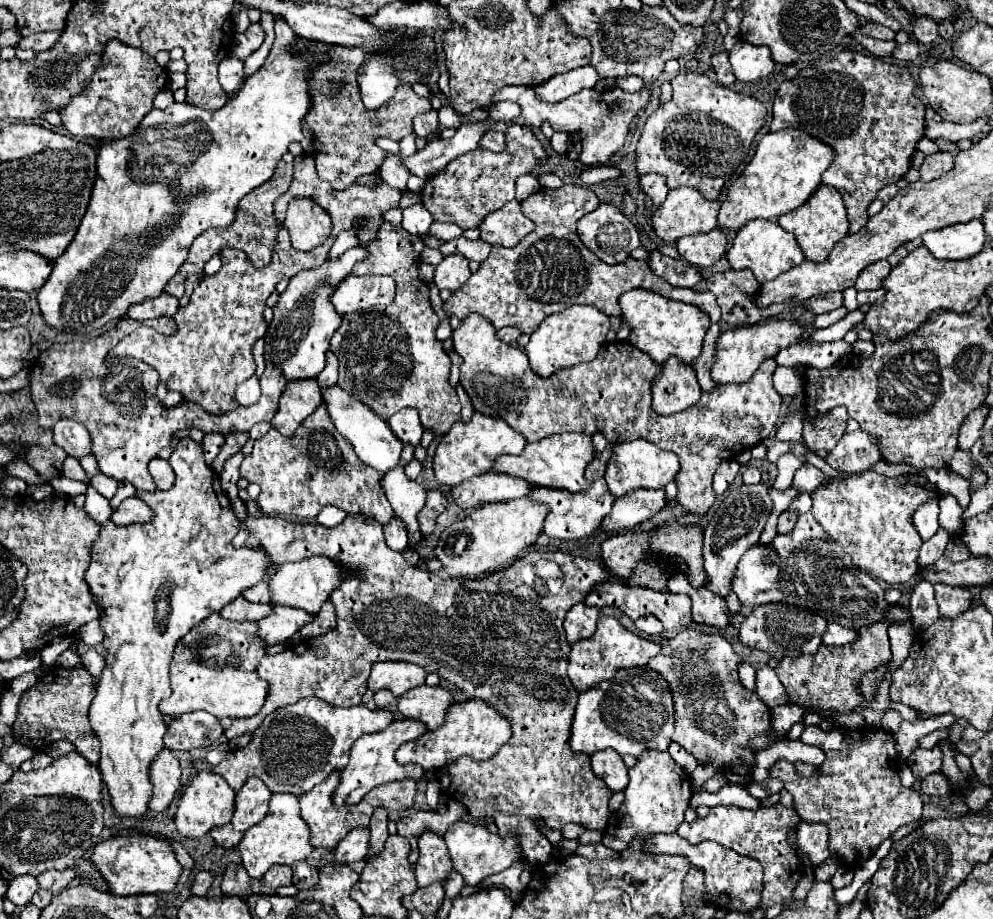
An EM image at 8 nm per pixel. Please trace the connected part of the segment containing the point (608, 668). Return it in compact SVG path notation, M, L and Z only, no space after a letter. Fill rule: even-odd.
M602 616L598 620L596 634L590 640L582 640L582 642L572 644L572 652L568 658L570 660L568 676L574 682L578 692L586 692L592 686L596 686L598 682L614 678L614 674L620 668L646 668L650 658L654 658L654 654L658 654L658 652L660 652L660 644L632 634L616 618Z

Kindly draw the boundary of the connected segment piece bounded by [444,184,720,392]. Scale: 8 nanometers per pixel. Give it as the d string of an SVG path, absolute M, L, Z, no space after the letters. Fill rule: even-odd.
M564 184L558 190L540 188L536 194L528 196L522 202L522 212L534 222L534 230L524 236L514 248L492 246L490 256L480 264L478 272L468 278L462 290L454 292L444 302L446 314L464 320L466 316L476 312L486 316L486 320L492 322L496 330L504 326L516 326L524 334L532 334L546 316L566 310L574 304L594 306L608 316L620 316L622 312L618 306L618 296L632 288L646 288L652 292L666 294L672 300L696 304L712 316L712 324L704 338L702 354L692 362L692 368L696 370L702 390L714 390L716 382L710 376L710 364L714 362L714 348L720 336L720 306L716 304L716 298L710 292L694 292L690 288L670 286L664 278L658 278L642 260L628 258L626 262L616 266L602 262L594 252L590 252L582 244L576 234L576 222L584 214L592 212L598 204L598 196L590 188L578 184Z

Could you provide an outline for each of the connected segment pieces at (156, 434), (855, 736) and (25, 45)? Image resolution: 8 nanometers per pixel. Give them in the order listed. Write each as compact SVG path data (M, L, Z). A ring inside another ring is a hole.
M122 318L112 330L88 336L86 340L74 340L66 344L48 346L32 364L30 390L38 410L38 422L42 428L52 428L60 418L72 418L80 422L92 436L92 454L98 460L102 474L120 482L132 482L138 490L156 490L148 474L148 462L172 440L172 434L182 428L200 428L204 432L246 432L256 422L270 422L278 410L278 398L286 386L286 378L278 368L266 362L260 384L264 398L248 408L236 408L228 414L210 414L198 404L180 404L174 408L162 408L156 398L158 374L150 366L134 358L108 358L110 350L132 330L140 326L138 320ZM64 382L74 382L72 398L56 398L54 390Z
M806 726L800 742L824 750L826 760L818 766L818 778L798 776L788 760L778 760L770 768L770 776L784 782L784 788L794 796L794 810L804 822L822 822L828 826L828 850L842 866L862 866L894 830L922 818L924 804L920 794L900 784L898 754L890 732L874 726L854 730Z
M58 30L58 32L42 32L42 34L22 37L18 48L20 48L20 50L32 50L32 52L48 50L48 48L52 48L52 46L60 40L62 32L64 32L64 30Z

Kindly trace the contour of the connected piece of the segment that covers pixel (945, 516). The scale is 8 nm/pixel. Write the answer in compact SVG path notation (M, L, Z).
M942 494L940 498L940 516L938 516L938 522L942 528L950 532L953 536L953 532L960 531L963 527L962 514L964 509L958 504L954 496L950 494Z

